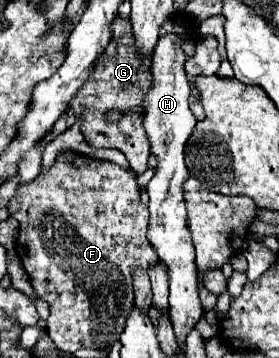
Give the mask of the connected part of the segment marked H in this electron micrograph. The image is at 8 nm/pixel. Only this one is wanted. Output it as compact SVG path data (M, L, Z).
M166 33L154 47L150 75L152 87L144 97L144 113L142 125L146 129L146 137L150 141L150 151L158 159L156 173L146 185L146 193L150 197L150 225L148 239L156 249L158 261L168 271L170 283L170 317L174 323L176 339L180 341L188 329L192 329L202 317L202 305L198 299L198 283L196 283L196 265L194 265L194 245L186 225L186 207L184 207L184 181L188 179L188 169L184 163L184 145L196 125L196 117L190 111L190 85L184 73L184 49L180 49L180 37L176 33Z

